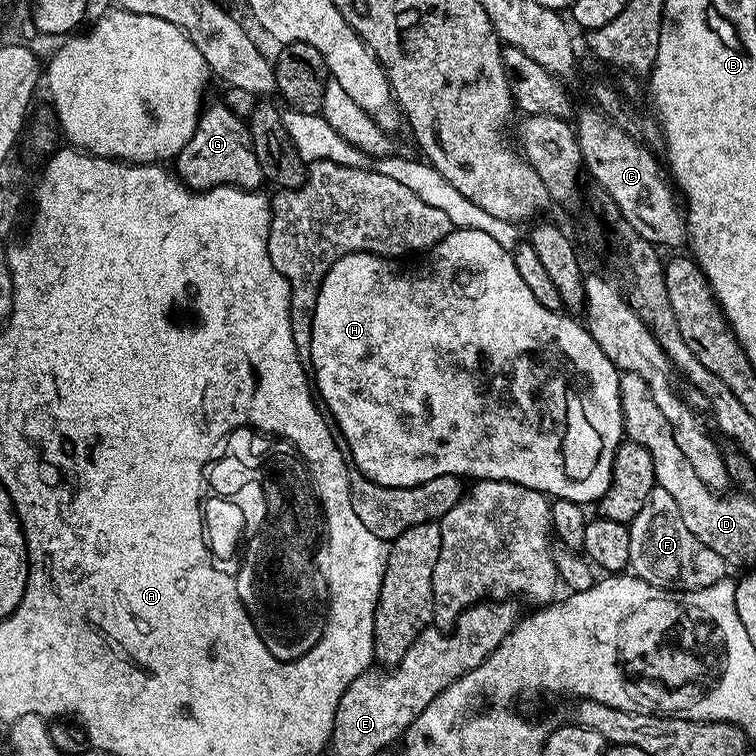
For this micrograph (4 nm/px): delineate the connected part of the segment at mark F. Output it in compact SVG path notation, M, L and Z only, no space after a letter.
M657 486L650 490L646 506L638 510L638 518L632 520L628 529L630 530L630 572L640 580L650 582L659 588L689 592L714 586L714 582L725 579L724 559L714 554L710 546L698 542L694 534L690 534L686 522L682 522L678 502L674 502L674 498L670 498L670 494L666 494L664 488Z

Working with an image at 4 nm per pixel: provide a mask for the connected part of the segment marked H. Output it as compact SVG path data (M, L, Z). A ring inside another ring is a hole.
M453 228L421 259L424 261L420 268L399 268L392 260L395 259L374 252L348 252L330 266L314 306L312 341L306 353L310 361L310 376L327 415L334 421L346 445L355 471L387 488L413 488L443 476L472 476L473 481L514 482L549 497L585 506L600 501L602 494L610 490L614 454L620 441L625 439L620 401L621 371L602 352L602 346L594 342L587 327L563 311L546 310L546 306L530 294L526 282L522 282L518 266L514 266L512 252L498 246L498 242L494 242L494 238L483 230Z

